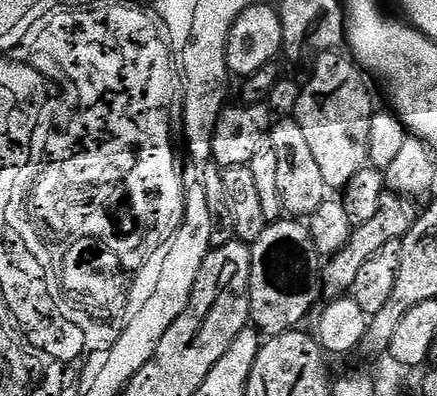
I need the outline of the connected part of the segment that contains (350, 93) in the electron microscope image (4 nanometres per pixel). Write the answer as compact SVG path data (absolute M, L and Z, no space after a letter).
M341 51L319 52L313 61L314 73L310 81L302 84L300 102L296 102L296 110L292 114L293 119L298 121L300 130L304 130L304 139L312 149L312 155L324 174L324 182L327 189L341 190L345 188L356 174L360 174L362 168L367 167L370 151L368 150L368 130L376 111L374 100L370 97L370 88L366 85L367 73L358 67L357 63L349 55Z

